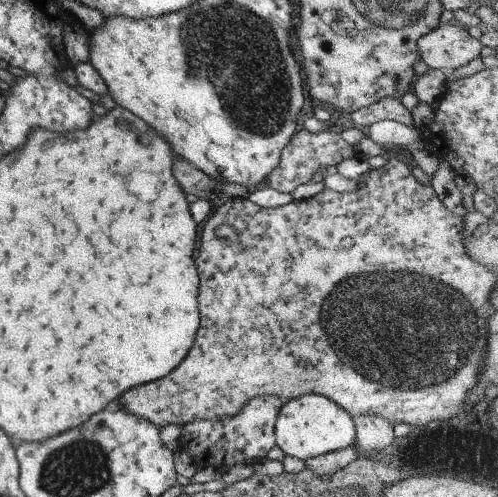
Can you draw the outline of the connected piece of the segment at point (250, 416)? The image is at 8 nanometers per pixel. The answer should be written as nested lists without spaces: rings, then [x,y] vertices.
[[[255,396],[243,404],[243,408],[223,420],[199,420],[184,424],[181,428],[179,442],[189,450],[197,468],[212,466],[221,474],[231,466],[251,465],[266,459],[265,454],[275,445],[274,424],[282,401],[277,396]]]

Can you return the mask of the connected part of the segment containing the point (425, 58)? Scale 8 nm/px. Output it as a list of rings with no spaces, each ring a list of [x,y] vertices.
[[[449,22],[440,23],[435,30],[430,30],[427,34],[421,36],[421,38],[418,38],[416,45],[421,61],[431,69],[446,71],[446,73],[453,71],[458,66],[471,62],[473,58],[477,58],[482,47],[479,44],[479,39],[471,37],[467,33],[466,28],[449,24]]]

